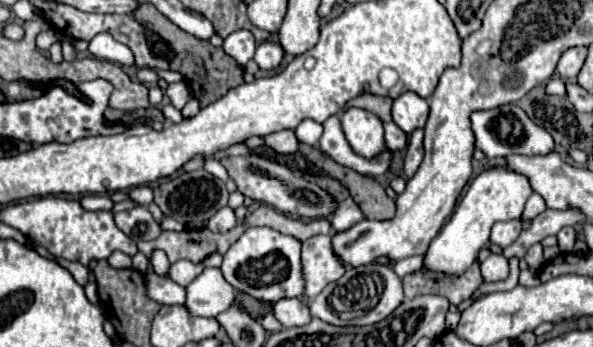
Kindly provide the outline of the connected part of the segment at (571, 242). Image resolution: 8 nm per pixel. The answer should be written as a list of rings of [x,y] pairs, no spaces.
[[[572,227],[562,228],[558,234],[558,247],[561,253],[572,253],[576,242],[576,232]]]

